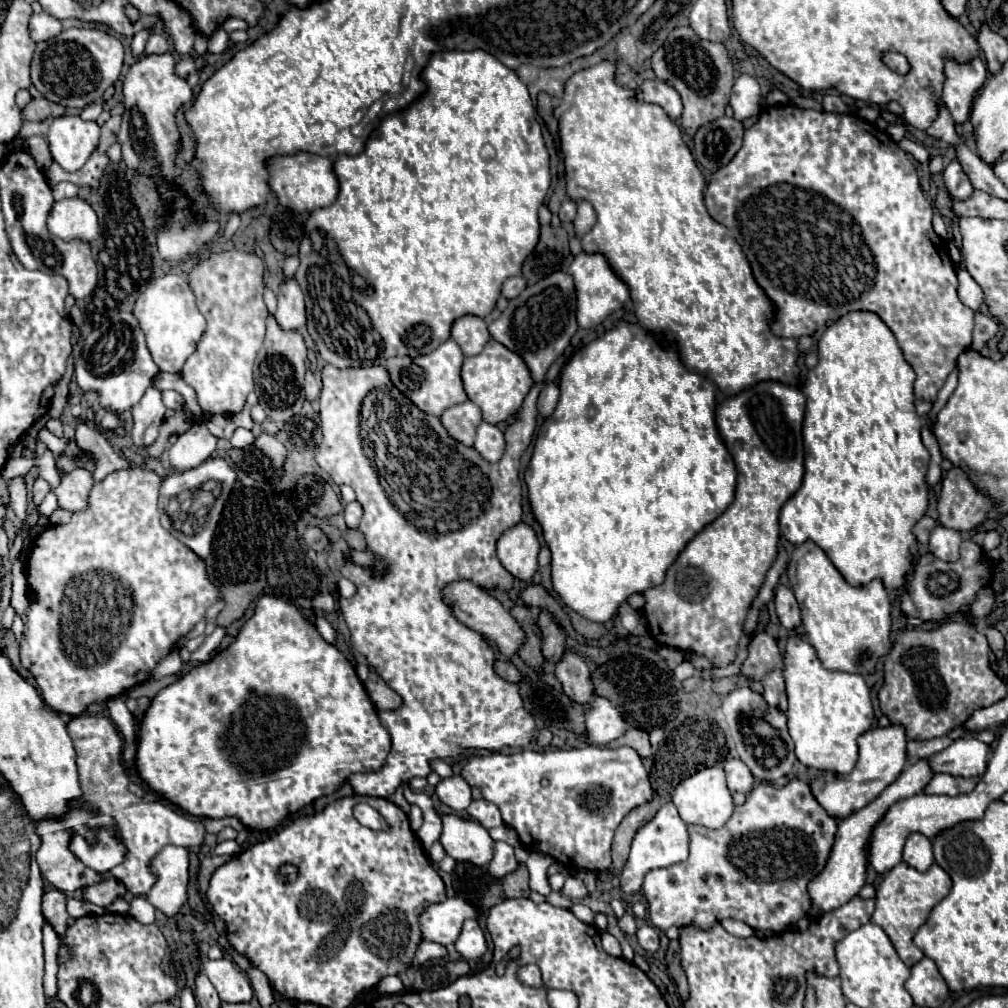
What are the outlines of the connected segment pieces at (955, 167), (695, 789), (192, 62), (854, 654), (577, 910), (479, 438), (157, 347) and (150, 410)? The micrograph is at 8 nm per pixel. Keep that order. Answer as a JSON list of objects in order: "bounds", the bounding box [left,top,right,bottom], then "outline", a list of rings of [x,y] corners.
[{"bounds":[944,162,972,200],"outline":[[[950,162],[946,168],[944,168],[944,182],[946,182],[946,188],[952,196],[964,200],[972,194],[972,184],[968,180],[968,176],[964,174],[962,166],[958,162]]]},{"bounds":[672,764,734,828],"outline":[[[718,764],[704,768],[700,772],[692,774],[690,778],[686,778],[684,782],[680,782],[674,790],[672,802],[678,808],[678,814],[686,824],[698,824],[698,826],[706,826],[706,828],[722,828],[734,812],[734,804],[732,804],[730,790],[726,786],[724,770]]]},{"bounds":[176,56,196,78],"outline":[[[186,56],[186,58],[180,58],[178,64],[176,64],[176,74],[180,78],[186,78],[192,70],[196,68],[196,58],[194,56]]]},{"bounds":[794,542,890,676],"outline":[[[804,542],[798,548],[812,548],[810,552],[796,552],[796,586],[794,596],[800,604],[802,626],[818,660],[828,670],[842,670],[860,676],[874,672],[876,662],[890,652],[890,600],[880,580],[866,586],[850,586],[834,568],[828,556],[814,542]]]},{"bounds":[570,902,594,924],"outline":[[[576,902],[570,910],[572,910],[572,914],[574,914],[578,920],[582,920],[582,922],[586,922],[586,924],[592,924],[592,920],[594,920],[594,912],[592,912],[588,906]]]},{"bounds":[474,422,506,462],"outline":[[[482,422],[476,432],[476,442],[474,448],[488,460],[488,462],[498,462],[506,450],[506,440],[504,432],[488,422]]]},{"bounds":[134,274,206,372],"outline":[[[164,274],[160,278],[154,278],[154,282],[150,282],[138,296],[134,316],[138,318],[146,334],[148,350],[162,372],[180,372],[186,358],[196,350],[206,330],[206,320],[196,308],[194,292],[190,290],[186,278],[178,274]]]},{"bounds":[132,386,166,446],"outline":[[[154,386],[146,390],[142,400],[132,406],[134,426],[132,426],[132,442],[136,446],[150,446],[158,436],[158,426],[162,424],[166,414],[166,406],[162,402],[162,392]]]}]

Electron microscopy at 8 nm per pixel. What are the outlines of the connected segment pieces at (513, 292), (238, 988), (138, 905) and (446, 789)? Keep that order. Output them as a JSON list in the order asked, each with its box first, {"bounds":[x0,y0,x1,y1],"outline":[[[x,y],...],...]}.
[{"bounds":[502,274,526,298],"outline":[[[522,274],[520,276],[512,276],[512,278],[508,278],[506,282],[504,282],[504,286],[502,286],[502,296],[506,296],[506,298],[516,298],[522,290],[526,288],[526,278],[522,278]]]},{"bounds":[204,960,254,1002],"outline":[[[206,960],[204,972],[218,990],[222,1002],[250,1002],[254,996],[250,980],[232,960]]]},{"bounds":[130,896,156,924],"outline":[[[136,896],[130,902],[130,916],[142,924],[154,924],[154,916],[156,916],[156,908],[150,906],[150,902],[146,902],[144,896]]]},{"bounds":[436,776,472,810],"outline":[[[462,776],[444,778],[436,786],[436,794],[438,794],[440,802],[444,802],[446,806],[450,806],[454,810],[466,810],[470,806],[470,802],[472,802],[470,784]]]}]

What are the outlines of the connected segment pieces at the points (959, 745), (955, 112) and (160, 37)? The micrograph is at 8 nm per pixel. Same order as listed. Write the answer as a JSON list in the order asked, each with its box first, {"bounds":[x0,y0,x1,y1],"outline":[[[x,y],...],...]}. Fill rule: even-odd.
[{"bounds":[930,738,990,776],"outline":[[[978,738],[954,740],[948,748],[930,758],[934,772],[948,772],[952,776],[982,776],[988,766],[990,746]]]},{"bounds":[942,58,986,124],"outline":[[[980,58],[970,60],[968,64],[946,62],[946,82],[942,102],[950,110],[956,124],[964,124],[970,118],[972,102],[978,90],[986,82],[986,64]]]},{"bounds":[146,32,170,54],"outline":[[[154,32],[152,36],[150,36],[150,40],[146,42],[146,54],[152,54],[152,52],[156,52],[156,54],[160,54],[160,52],[170,52],[170,38],[166,38],[166,34],[164,32]]]}]

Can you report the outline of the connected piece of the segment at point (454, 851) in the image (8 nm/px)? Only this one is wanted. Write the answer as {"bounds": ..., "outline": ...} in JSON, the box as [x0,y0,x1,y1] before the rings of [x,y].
{"bounds":[440,816,494,866],"outline":[[[442,816],[442,836],[440,842],[448,856],[458,862],[470,862],[474,866],[488,866],[494,856],[494,840],[488,830],[472,820],[462,820],[458,816]]]}

